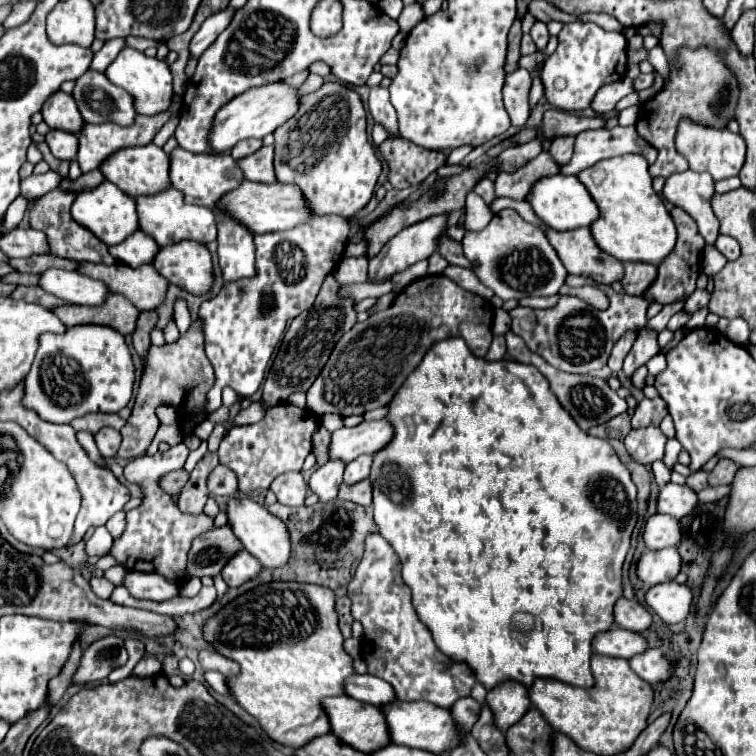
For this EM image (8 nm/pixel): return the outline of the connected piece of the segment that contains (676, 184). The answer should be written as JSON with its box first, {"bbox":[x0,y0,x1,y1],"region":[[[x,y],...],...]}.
{"bbox":[662,169,718,243],"region":[[[690,169],[684,173],[674,173],[666,179],[662,193],[672,205],[682,207],[692,215],[692,219],[696,219],[696,225],[706,243],[716,241],[718,219],[710,207],[710,199],[714,195],[714,179],[710,175]]]}

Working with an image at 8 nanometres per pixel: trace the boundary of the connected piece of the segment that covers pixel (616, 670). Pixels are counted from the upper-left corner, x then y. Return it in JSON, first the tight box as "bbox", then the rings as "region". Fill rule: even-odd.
{"bbox":[528,655,654,755],"region":[[[592,655],[592,687],[574,687],[558,679],[534,679],[528,689],[532,705],[544,715],[552,729],[568,735],[576,745],[598,755],[618,755],[634,743],[646,727],[652,711],[654,691],[650,683],[640,679],[626,659]]]}

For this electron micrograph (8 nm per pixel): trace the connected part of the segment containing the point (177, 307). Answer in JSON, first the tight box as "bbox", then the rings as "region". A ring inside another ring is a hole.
{"bbox":[173,298,192,335],"region":[[[180,298],[175,302],[173,316],[180,334],[183,335],[189,329],[192,322],[187,302],[184,299]]]}

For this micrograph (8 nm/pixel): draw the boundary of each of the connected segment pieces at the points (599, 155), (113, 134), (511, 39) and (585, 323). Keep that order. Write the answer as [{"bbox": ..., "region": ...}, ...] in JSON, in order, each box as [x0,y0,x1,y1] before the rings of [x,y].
[{"bbox":[561,125,658,175],"region":[[[616,125],[614,129],[594,129],[582,131],[576,135],[574,143],[574,157],[572,163],[561,166],[562,175],[576,175],[600,159],[610,159],[624,153],[644,153],[650,163],[656,161],[658,151],[650,147],[636,131],[634,125],[622,127]]]},{"bbox":[76,95,182,173],"region":[[[174,95],[172,97],[172,103],[168,107],[168,111],[162,111],[162,113],[156,113],[156,115],[140,115],[138,117],[138,123],[130,125],[130,127],[118,127],[116,123],[102,123],[102,125],[90,125],[86,123],[82,127],[82,131],[78,133],[78,139],[80,139],[80,147],[78,147],[78,157],[76,161],[80,163],[80,169],[82,173],[90,173],[94,169],[100,169],[100,165],[110,157],[114,155],[116,151],[124,149],[124,147],[142,147],[142,145],[148,145],[152,143],[154,135],[162,129],[162,125],[176,113],[180,113],[182,109],[182,99],[180,95]]]},{"bbox":[506,23,522,73],"region":[[[514,23],[508,35],[508,53],[506,53],[506,71],[512,73],[518,67],[518,59],[520,59],[520,39],[522,39],[522,31],[520,31],[520,23]]]},{"bbox":[510,275,650,373],"region":[[[568,275],[566,277],[568,287],[584,287],[592,285],[600,291],[606,291],[606,297],[610,301],[608,309],[596,309],[584,299],[576,295],[562,295],[560,301],[550,309],[532,309],[532,307],[516,307],[510,311],[512,317],[512,331],[520,335],[530,351],[542,355],[552,367],[558,367],[566,373],[592,373],[596,369],[602,369],[610,357],[610,351],[614,343],[628,331],[640,331],[646,323],[646,311],[650,301],[644,297],[634,297],[626,293],[614,293],[612,287],[600,285],[590,277],[582,275]]]}]

